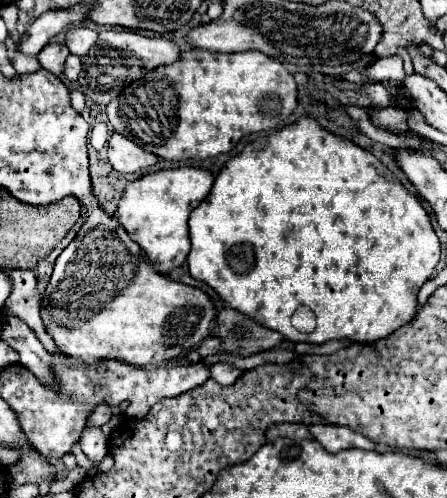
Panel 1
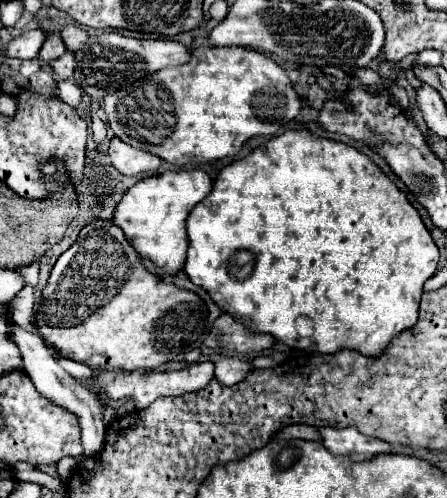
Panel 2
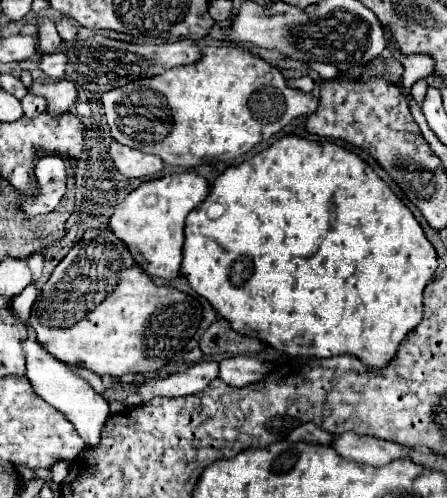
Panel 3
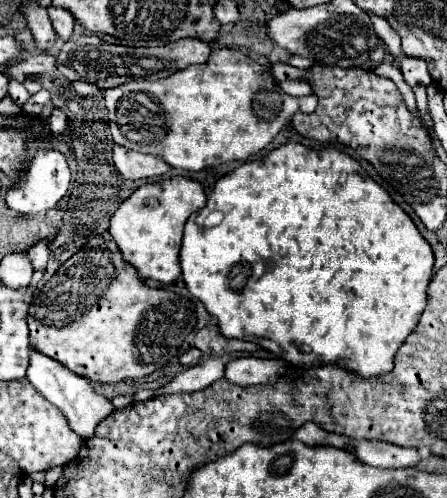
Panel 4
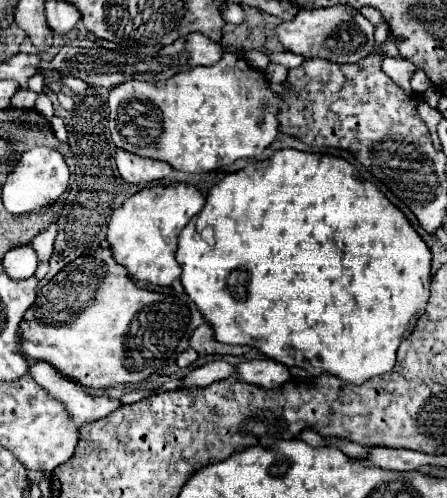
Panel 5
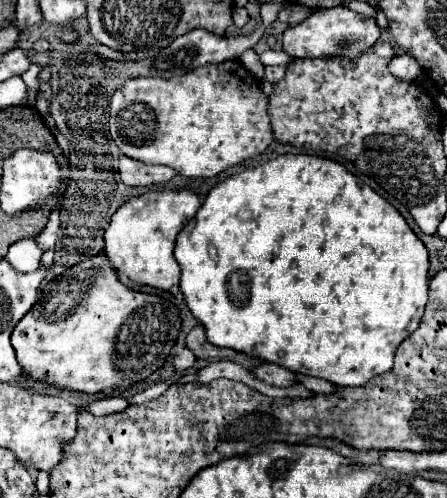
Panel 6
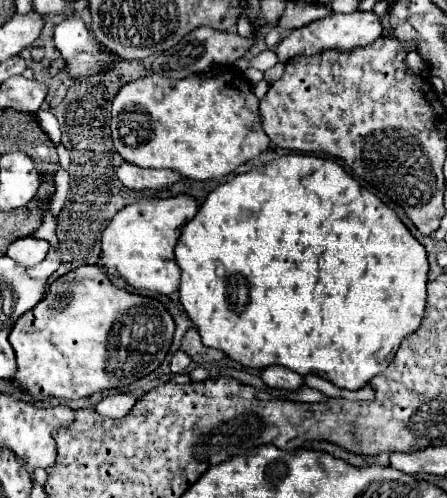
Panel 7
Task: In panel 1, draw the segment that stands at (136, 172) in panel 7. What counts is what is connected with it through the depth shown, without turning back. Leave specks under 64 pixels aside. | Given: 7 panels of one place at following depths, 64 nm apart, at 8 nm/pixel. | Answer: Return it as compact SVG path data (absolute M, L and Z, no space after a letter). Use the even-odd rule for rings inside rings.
M112 132L112 138L108 142L108 160L114 166L114 170L128 174L138 172L142 168L150 168L158 158L152 152L140 148L134 140Z

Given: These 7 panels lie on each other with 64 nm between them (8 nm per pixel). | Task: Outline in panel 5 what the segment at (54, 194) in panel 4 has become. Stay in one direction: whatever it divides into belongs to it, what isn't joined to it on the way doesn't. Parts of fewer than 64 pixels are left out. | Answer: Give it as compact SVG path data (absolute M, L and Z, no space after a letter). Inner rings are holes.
M32 148L20 156L14 168L8 174L8 180L2 188L2 202L8 212L22 214L22 212L38 212L54 204L68 188L70 170L58 150L50 148Z

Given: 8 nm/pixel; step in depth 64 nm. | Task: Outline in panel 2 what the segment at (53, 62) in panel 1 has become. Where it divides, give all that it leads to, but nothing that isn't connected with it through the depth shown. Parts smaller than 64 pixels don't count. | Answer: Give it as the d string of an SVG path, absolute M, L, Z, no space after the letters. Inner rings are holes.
M54 32L54 34L50 34L50 36L46 38L46 42L44 42L44 46L42 46L38 58L40 58L42 62L50 64L50 62L54 62L56 58L60 58L64 52L66 52L66 46L64 46L60 34Z

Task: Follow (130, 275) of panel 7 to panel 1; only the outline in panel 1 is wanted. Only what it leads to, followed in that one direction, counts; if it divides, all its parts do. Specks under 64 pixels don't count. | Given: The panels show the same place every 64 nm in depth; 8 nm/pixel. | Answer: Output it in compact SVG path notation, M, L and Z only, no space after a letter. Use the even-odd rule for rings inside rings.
M180 166L146 174L126 186L116 210L116 218L126 228L130 238L148 254L158 272L168 274L172 268L182 266L188 258L188 218L190 212L208 196L212 184L214 176L210 170Z

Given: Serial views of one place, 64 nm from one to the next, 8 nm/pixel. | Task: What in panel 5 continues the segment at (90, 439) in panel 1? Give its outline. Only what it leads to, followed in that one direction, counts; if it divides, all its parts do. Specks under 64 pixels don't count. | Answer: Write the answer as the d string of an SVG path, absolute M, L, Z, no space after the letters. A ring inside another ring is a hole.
M44 360L32 362L28 372L40 388L44 388L52 398L64 404L76 428L96 422L120 406L120 400L108 396L92 396L86 386L64 376Z

